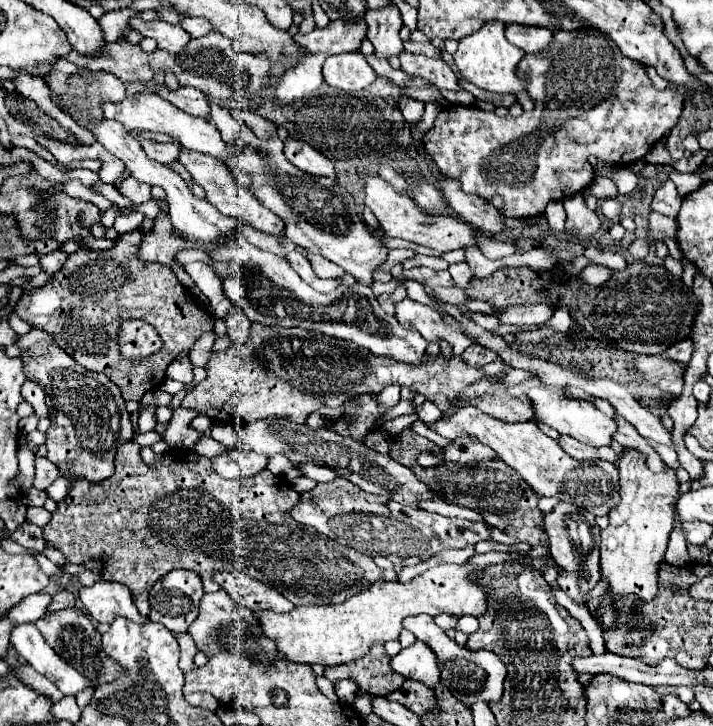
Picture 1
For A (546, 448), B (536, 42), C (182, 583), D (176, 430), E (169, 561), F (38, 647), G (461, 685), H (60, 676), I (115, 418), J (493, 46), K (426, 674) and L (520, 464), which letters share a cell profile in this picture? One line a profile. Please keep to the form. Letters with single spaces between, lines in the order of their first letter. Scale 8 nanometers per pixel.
A L
B
C
D
E
F H
G
I
J
K

